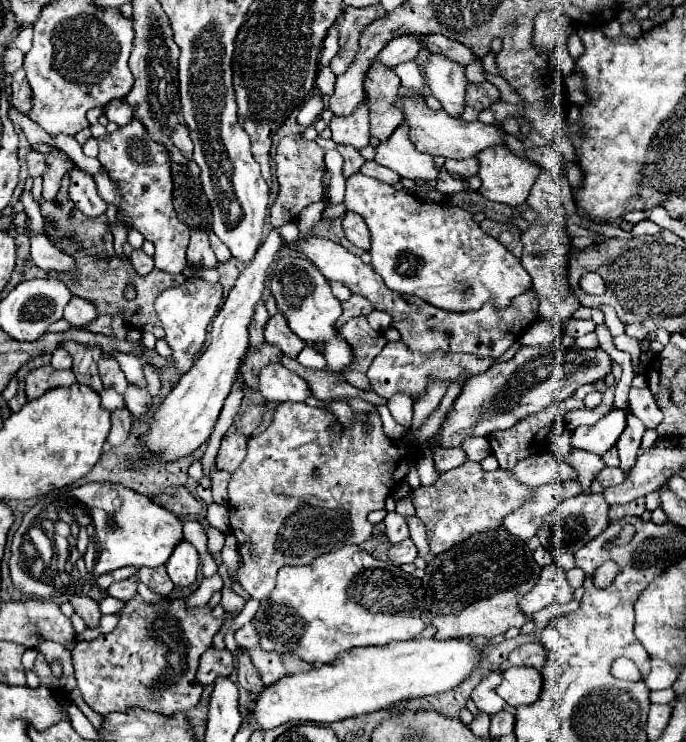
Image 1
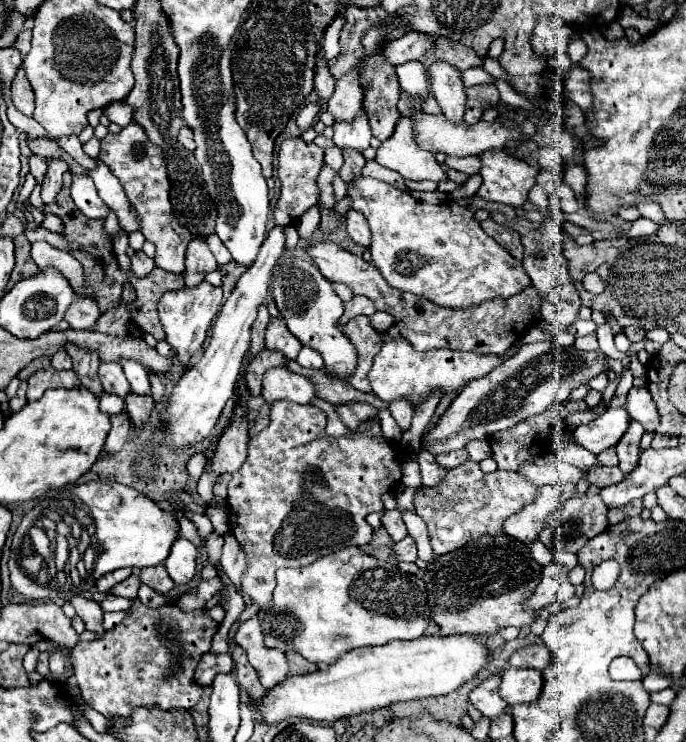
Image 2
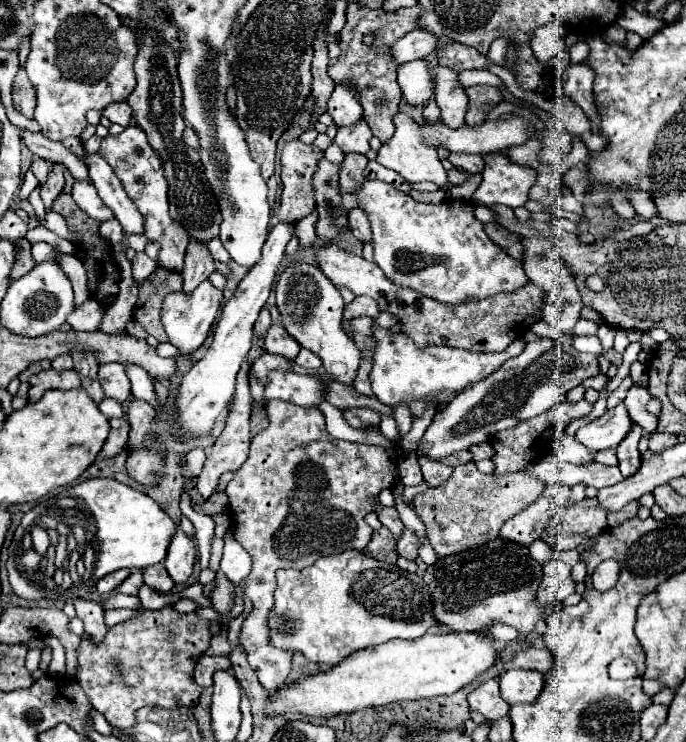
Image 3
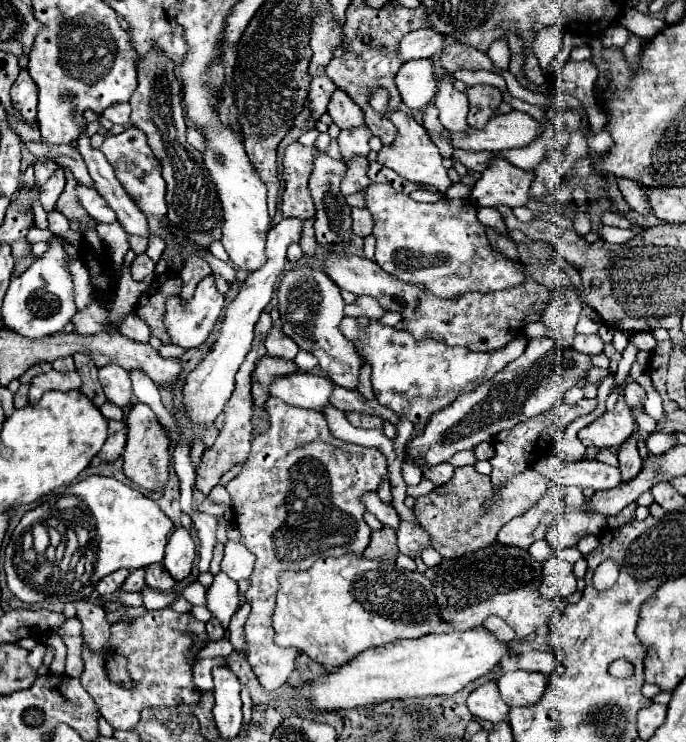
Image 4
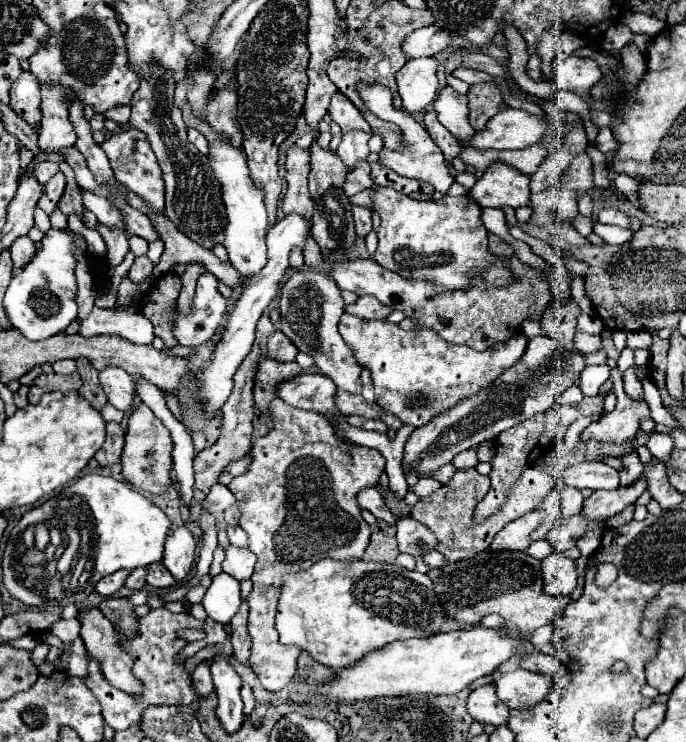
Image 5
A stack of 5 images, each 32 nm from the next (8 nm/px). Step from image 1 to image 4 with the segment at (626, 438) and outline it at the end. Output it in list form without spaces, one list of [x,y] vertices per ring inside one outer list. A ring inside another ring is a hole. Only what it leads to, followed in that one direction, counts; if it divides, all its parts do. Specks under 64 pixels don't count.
[[[638,432],[628,438],[626,444],[620,446],[620,454],[618,454],[618,460],[620,460],[620,472],[622,472],[622,482],[630,482],[634,480],[640,472],[642,472],[642,458],[636,450],[636,446],[632,446],[632,442],[636,442],[638,438]]]

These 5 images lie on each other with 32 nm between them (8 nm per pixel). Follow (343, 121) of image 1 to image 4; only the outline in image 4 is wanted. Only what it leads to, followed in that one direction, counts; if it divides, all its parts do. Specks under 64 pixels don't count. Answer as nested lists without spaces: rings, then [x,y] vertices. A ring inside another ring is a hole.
[[[342,130],[338,136],[342,160],[350,162],[354,156],[368,156],[370,138],[372,138],[370,130]]]

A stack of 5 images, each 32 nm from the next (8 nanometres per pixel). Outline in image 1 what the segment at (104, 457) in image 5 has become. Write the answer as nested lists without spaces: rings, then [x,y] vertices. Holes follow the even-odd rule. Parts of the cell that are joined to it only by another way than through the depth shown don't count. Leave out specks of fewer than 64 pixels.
[[[126,408],[116,410],[116,414],[112,414],[112,430],[108,434],[108,446],[110,448],[118,448],[124,444],[124,440],[128,438],[128,432],[132,428],[132,416]]]

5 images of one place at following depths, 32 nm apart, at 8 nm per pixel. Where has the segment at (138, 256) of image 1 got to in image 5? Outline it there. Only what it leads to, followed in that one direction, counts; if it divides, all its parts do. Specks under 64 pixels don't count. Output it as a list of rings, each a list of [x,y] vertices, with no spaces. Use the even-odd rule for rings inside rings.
[[[140,256],[134,260],[130,268],[130,280],[134,284],[142,284],[152,276],[152,270],[154,270],[154,264],[148,260],[148,256]]]

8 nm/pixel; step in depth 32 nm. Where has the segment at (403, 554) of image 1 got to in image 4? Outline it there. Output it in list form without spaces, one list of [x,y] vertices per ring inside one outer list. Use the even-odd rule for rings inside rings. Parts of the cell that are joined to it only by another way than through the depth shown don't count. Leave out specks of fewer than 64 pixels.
[[[404,520],[400,522],[400,526],[398,526],[398,550],[402,554],[416,558],[428,546],[432,546],[432,538],[426,532],[426,528],[422,528],[420,524],[404,522]]]

